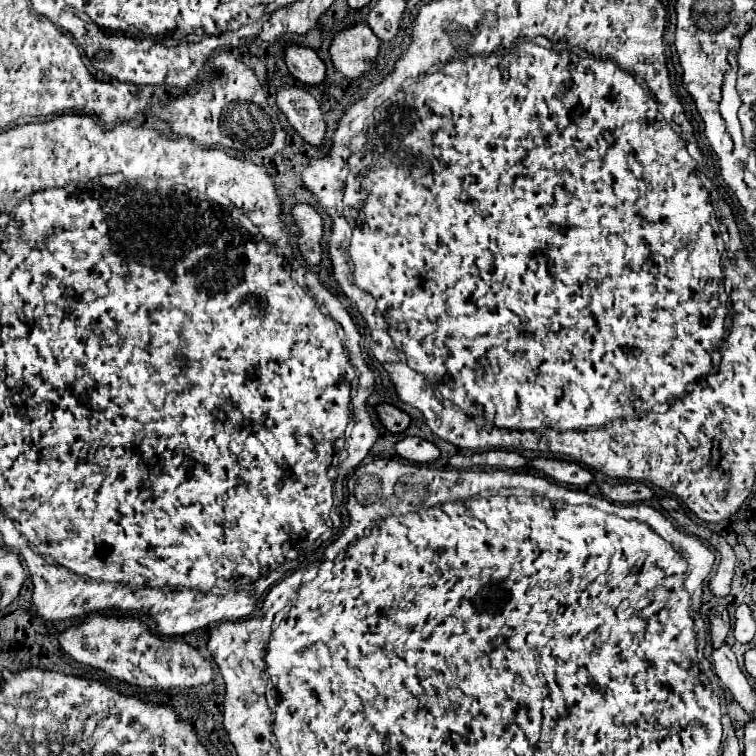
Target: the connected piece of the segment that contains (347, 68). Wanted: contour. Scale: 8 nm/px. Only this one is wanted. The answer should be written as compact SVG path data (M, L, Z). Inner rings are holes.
M365 23L345 29L333 39L331 45L333 65L341 75L349 79L359 79L371 69L371 63L379 53L379 45L381 45L379 39Z

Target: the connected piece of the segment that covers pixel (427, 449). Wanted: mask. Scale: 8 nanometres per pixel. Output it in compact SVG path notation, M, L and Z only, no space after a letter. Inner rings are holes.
M405 437L397 443L397 453L411 463L429 463L441 457L441 451L431 441L421 437Z

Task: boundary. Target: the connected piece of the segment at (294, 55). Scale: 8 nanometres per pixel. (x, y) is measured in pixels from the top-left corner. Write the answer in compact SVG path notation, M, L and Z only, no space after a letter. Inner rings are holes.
M291 45L285 49L285 63L291 75L303 85L319 85L325 81L325 63L309 47Z

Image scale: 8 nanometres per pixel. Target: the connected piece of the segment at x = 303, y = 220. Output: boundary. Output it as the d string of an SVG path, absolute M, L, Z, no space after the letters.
M299 203L293 207L293 223L299 229L299 249L309 265L317 265L321 261L321 237L323 237L323 219L315 211L315 207L307 203Z

